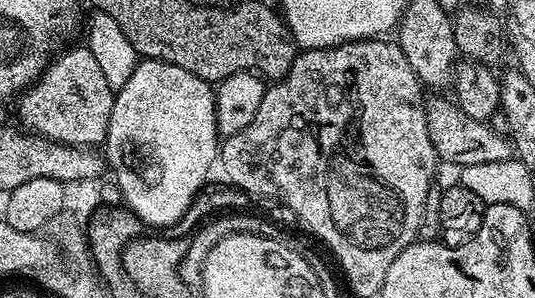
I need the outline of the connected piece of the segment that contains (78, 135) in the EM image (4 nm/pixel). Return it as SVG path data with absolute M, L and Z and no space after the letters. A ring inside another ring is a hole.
M87 47L57 52L33 85L18 98L19 124L25 130L48 137L63 145L103 146L110 127L110 111L114 111L116 94L106 83L106 75L98 67Z

